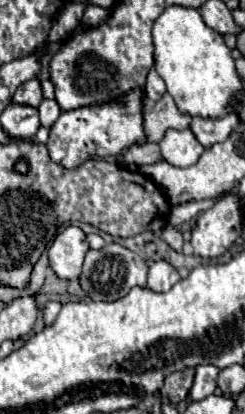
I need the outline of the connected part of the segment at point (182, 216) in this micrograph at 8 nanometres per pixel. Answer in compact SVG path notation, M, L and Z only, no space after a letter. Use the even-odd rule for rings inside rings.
M200 200L200 202L188 202L188 204L180 204L176 208L172 208L172 214L170 214L170 224L174 228L178 228L180 224L192 220L198 212L204 212L208 208L212 208L214 200Z

